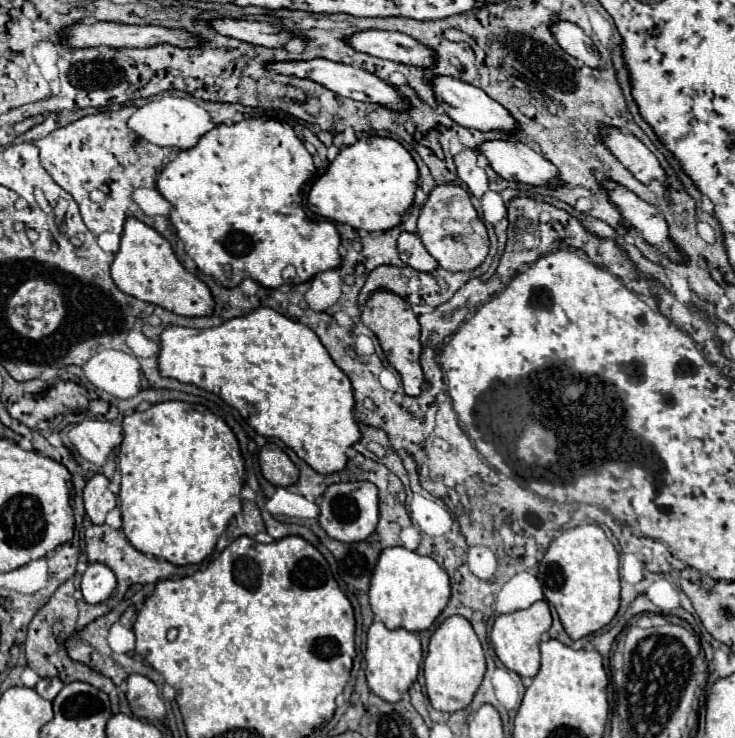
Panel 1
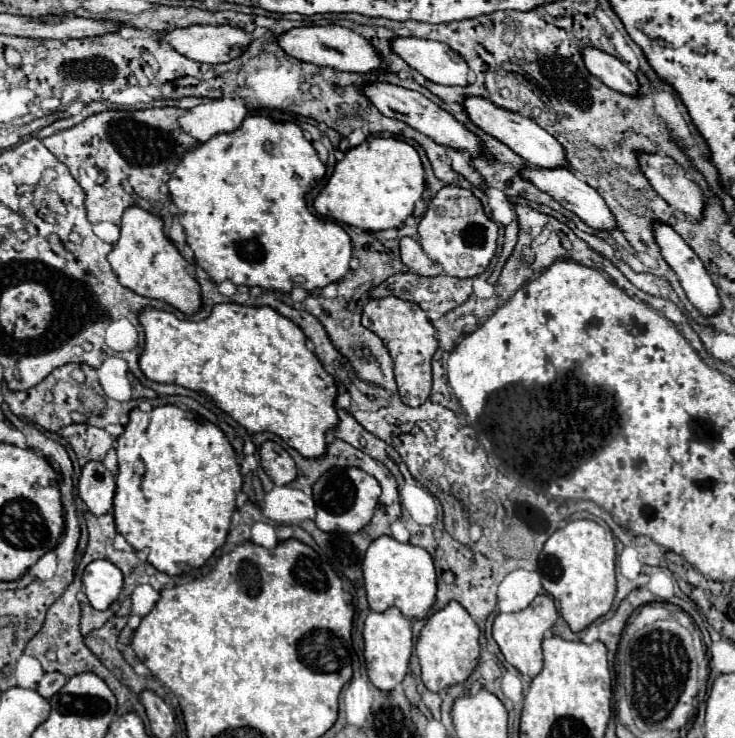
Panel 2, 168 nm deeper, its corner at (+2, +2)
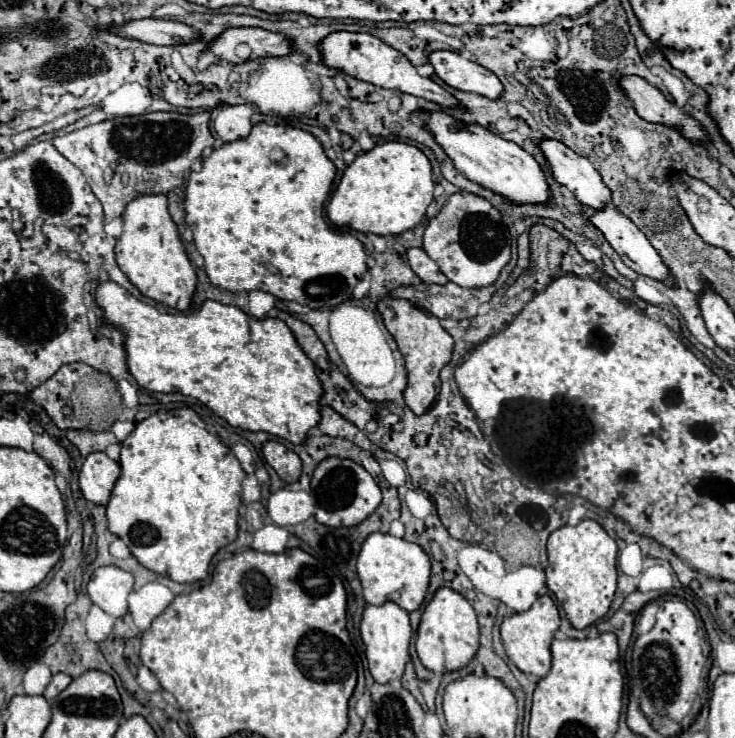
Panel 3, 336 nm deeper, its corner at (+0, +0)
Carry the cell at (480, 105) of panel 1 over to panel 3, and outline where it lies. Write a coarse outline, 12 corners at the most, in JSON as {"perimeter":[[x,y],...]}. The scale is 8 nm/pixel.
{"perimeter":[[561,141],[541,149],[555,179],[585,207],[611,203],[589,159]]}

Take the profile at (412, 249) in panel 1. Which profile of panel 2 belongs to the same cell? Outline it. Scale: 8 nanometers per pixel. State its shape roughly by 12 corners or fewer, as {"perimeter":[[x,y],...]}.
{"perimeter":[[413,237],[399,243],[401,261],[411,271],[429,277],[443,267],[423,253]]}

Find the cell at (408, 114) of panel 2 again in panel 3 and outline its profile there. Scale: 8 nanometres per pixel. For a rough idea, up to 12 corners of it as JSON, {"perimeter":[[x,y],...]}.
{"perimeter":[[443,111],[419,117],[469,181],[513,205],[551,201],[513,141]]}

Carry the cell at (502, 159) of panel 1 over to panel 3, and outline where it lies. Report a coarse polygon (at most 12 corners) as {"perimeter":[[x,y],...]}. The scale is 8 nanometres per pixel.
{"perimeter":[[617,207],[591,215],[623,263],[671,279],[651,241]]}

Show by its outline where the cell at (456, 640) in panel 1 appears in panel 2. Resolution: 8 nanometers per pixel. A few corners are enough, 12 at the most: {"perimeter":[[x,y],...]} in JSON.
{"perimeter":[[457,601],[429,617],[415,651],[439,693],[479,665],[479,627]]}

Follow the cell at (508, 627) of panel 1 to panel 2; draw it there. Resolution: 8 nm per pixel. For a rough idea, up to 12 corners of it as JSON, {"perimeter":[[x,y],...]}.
{"perimeter":[[549,595],[499,613],[493,639],[527,677],[543,669],[541,641],[557,621]]}

